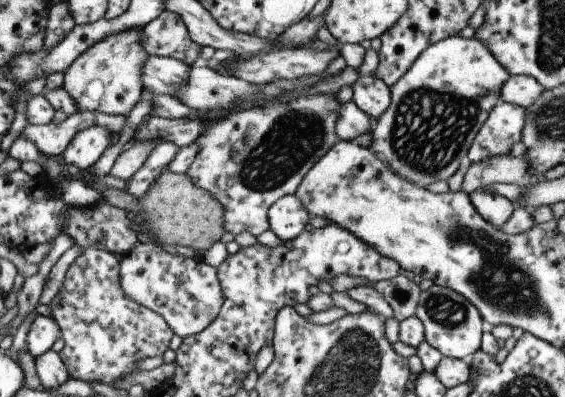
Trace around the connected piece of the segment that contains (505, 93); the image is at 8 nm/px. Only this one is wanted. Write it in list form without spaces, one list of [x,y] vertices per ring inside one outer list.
[[[511,75],[501,86],[500,100],[525,109],[529,107],[537,96],[544,90],[532,76]]]

